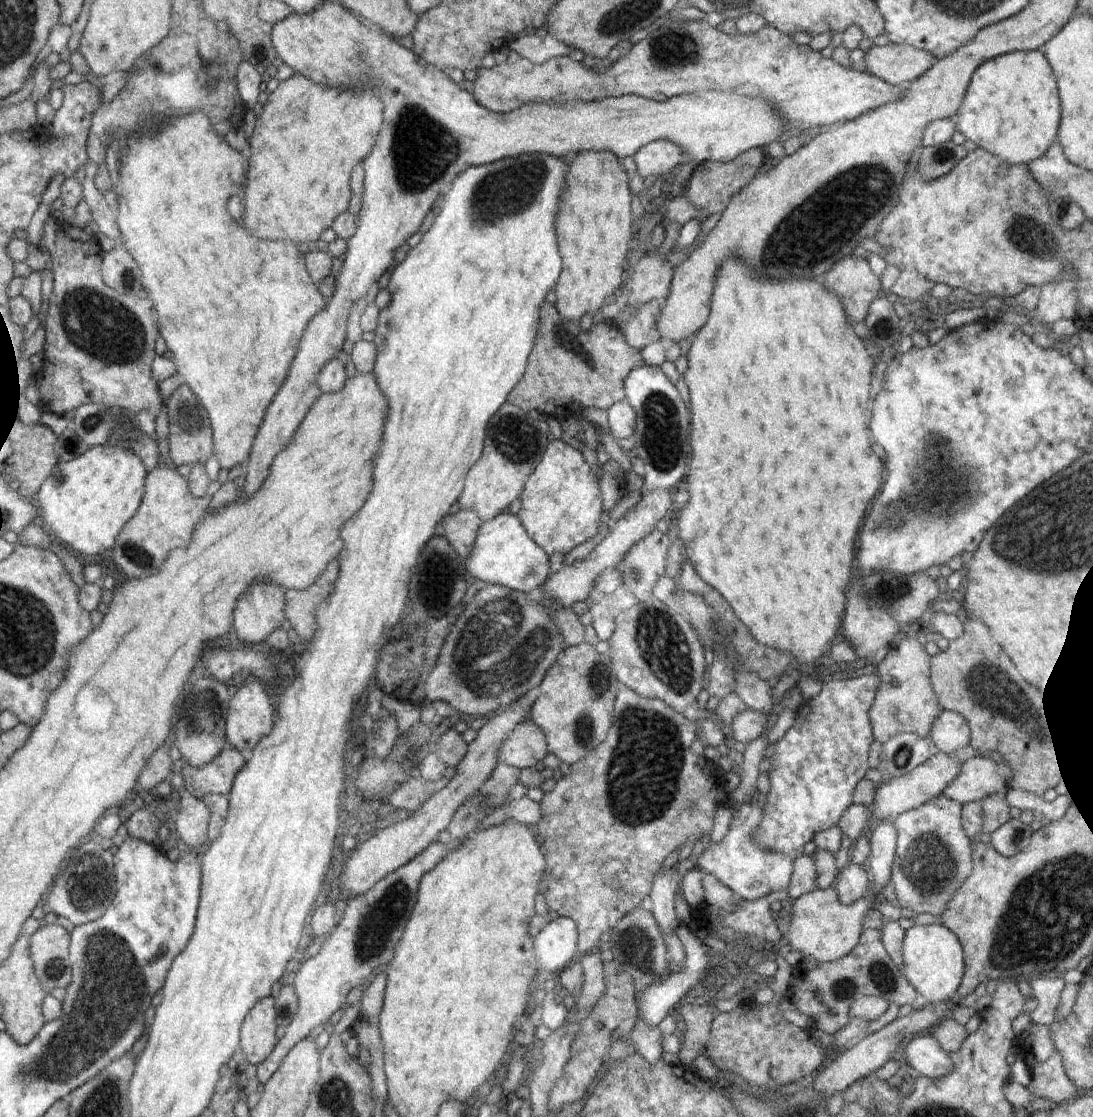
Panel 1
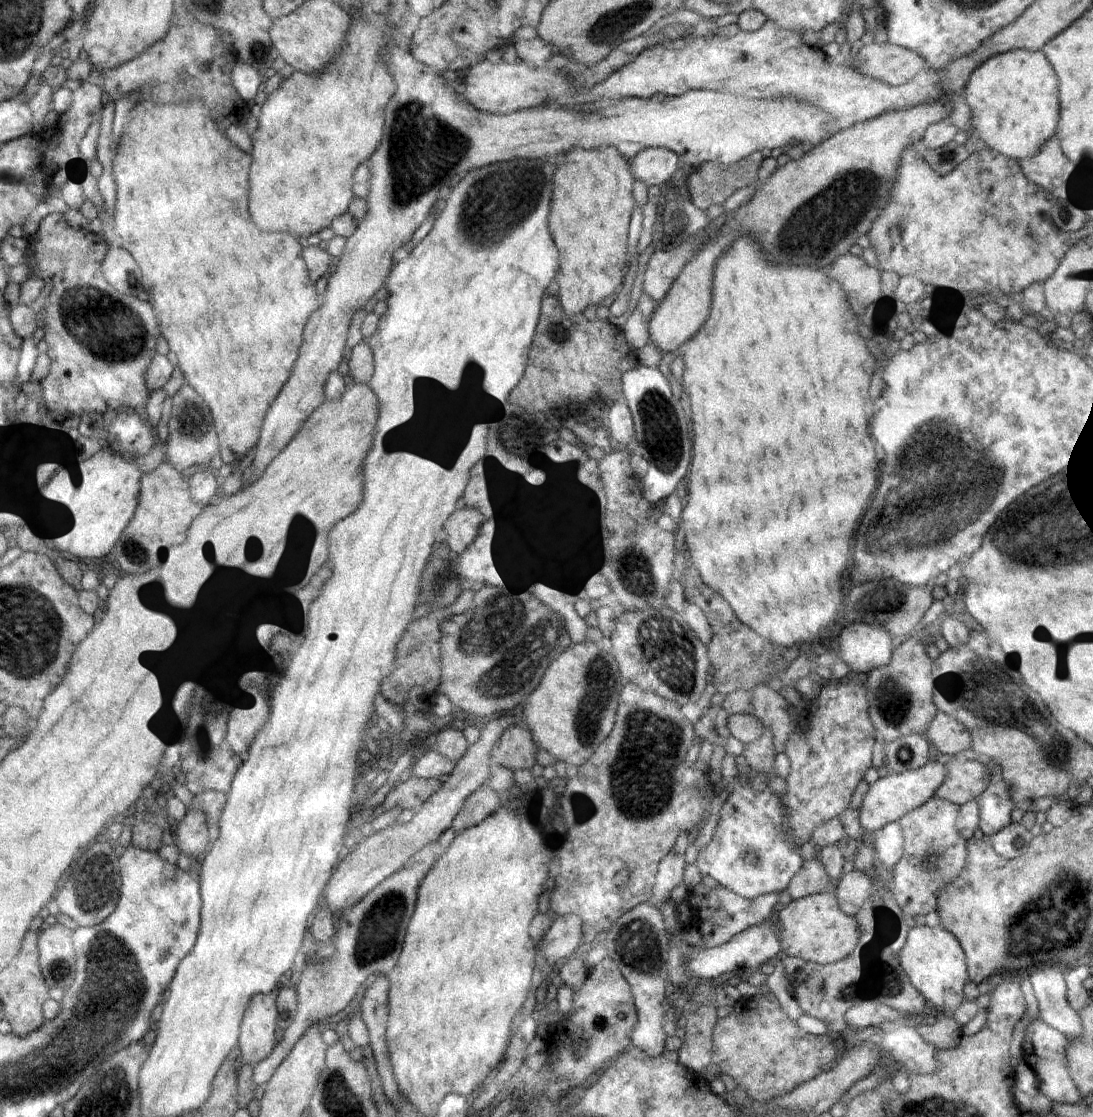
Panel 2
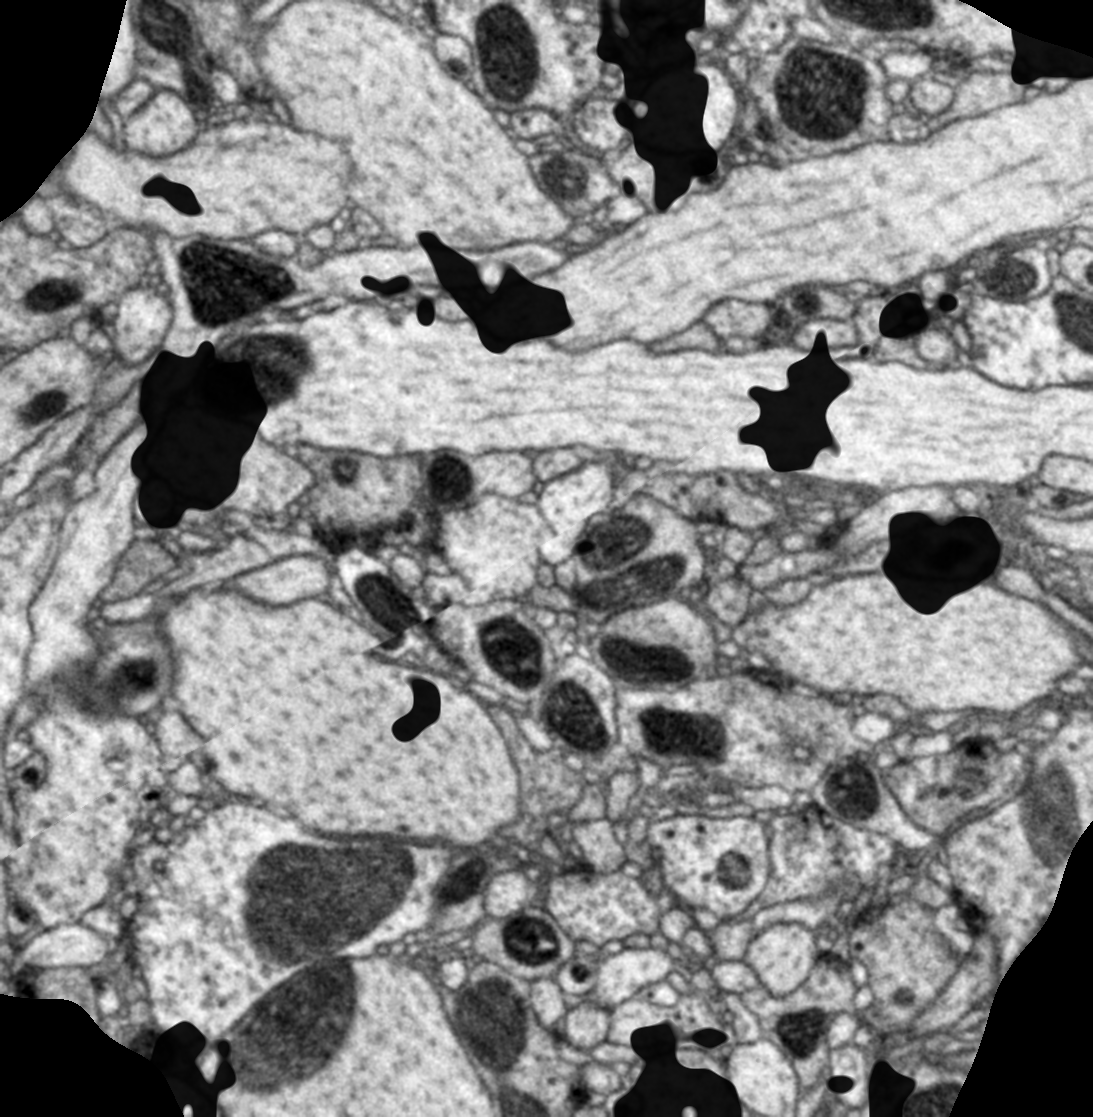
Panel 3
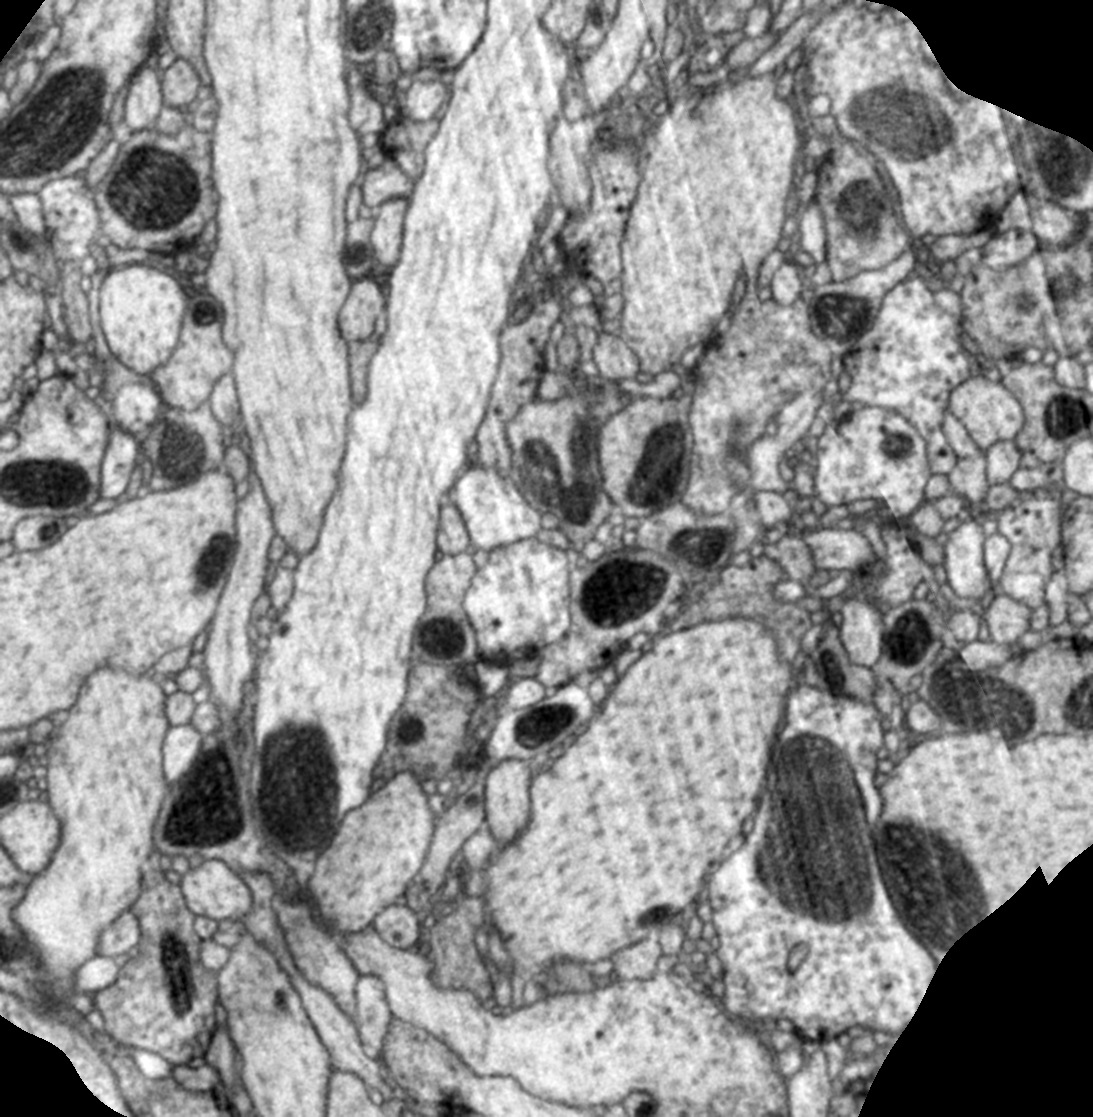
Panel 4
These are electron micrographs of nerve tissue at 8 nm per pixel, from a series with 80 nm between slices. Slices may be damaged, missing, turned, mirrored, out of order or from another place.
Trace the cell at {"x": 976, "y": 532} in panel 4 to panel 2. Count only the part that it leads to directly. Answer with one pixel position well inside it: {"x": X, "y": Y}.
{"x": 895, "y": 794}

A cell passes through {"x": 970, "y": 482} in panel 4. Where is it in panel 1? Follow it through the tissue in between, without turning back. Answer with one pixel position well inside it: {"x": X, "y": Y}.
{"x": 805, "y": 879}

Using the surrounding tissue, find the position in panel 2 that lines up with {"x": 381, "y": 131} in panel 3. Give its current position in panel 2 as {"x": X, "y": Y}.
{"x": 224, "y": 236}

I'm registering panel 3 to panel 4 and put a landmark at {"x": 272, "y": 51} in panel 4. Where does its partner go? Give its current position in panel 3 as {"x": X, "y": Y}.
{"x": 978, "y": 180}

